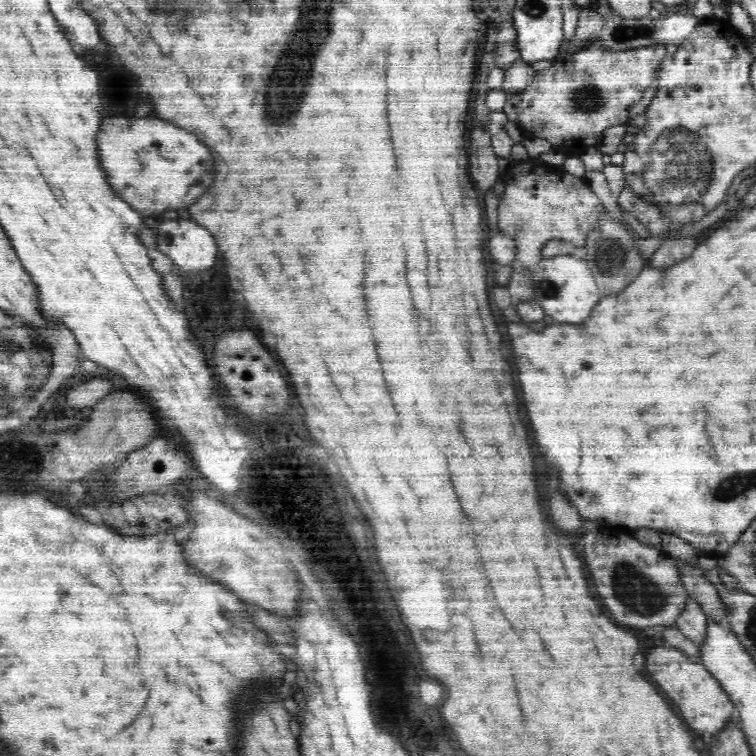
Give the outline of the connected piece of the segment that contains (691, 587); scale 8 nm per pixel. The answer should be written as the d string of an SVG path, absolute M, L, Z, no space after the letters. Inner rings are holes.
M680 563L679 568L683 572L682 583L685 584L686 593L690 598L694 598L702 607L704 614L710 617L714 623L724 623L724 618L728 616L728 607L720 595L717 586L714 586L703 572L693 564Z

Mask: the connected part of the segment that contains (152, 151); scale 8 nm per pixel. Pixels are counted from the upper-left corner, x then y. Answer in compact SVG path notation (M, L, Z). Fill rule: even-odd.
M110 116L99 120L95 139L99 168L107 184L147 221L164 210L177 211L194 203L214 178L210 150L196 136L158 118L128 120Z

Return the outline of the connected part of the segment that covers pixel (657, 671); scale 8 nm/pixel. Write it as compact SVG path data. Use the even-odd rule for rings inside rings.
M663 644L648 652L646 670L650 672L650 678L660 686L660 690L674 702L674 706L680 710L682 718L688 722L688 726L692 730L718 734L730 722L730 716L732 716L732 712L735 712L734 703L718 680L700 661L693 661L682 651Z

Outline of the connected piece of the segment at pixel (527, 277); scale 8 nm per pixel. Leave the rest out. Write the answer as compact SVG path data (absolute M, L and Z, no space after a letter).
M566 170L562 174L544 172L542 176L508 174L504 194L497 196L498 228L503 235L515 242L515 261L511 263L511 278L507 284L514 306L526 300L533 300L533 271L541 261L541 250L549 240L560 239L573 242L575 246L586 244L587 216L591 209L597 209L598 196L590 189L583 177L577 177Z

